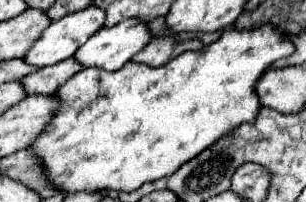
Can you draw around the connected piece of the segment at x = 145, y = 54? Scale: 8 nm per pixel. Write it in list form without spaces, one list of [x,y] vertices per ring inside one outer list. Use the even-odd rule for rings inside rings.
[[[153,38],[143,50],[139,50],[139,54],[135,54],[135,58],[131,58],[131,62],[159,68],[187,50],[201,50],[201,48],[203,42],[197,38],[185,42],[175,42],[175,38]]]

